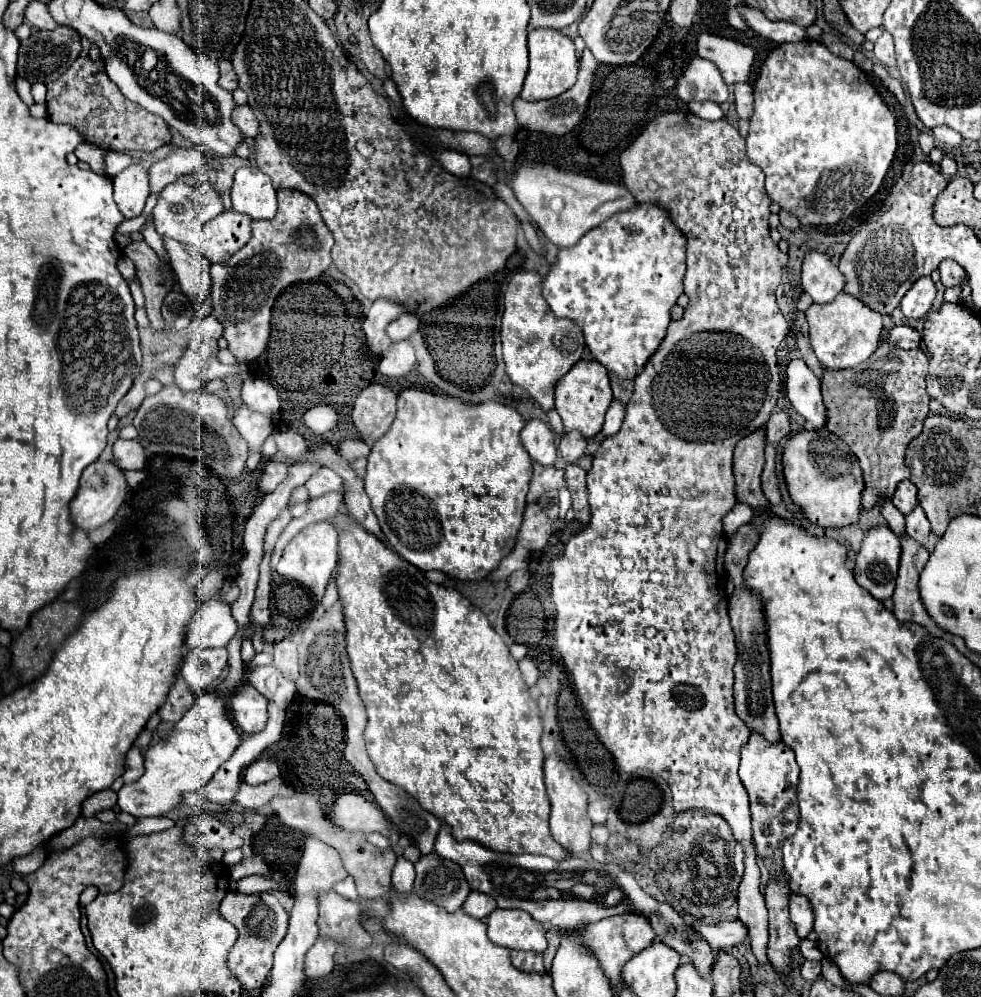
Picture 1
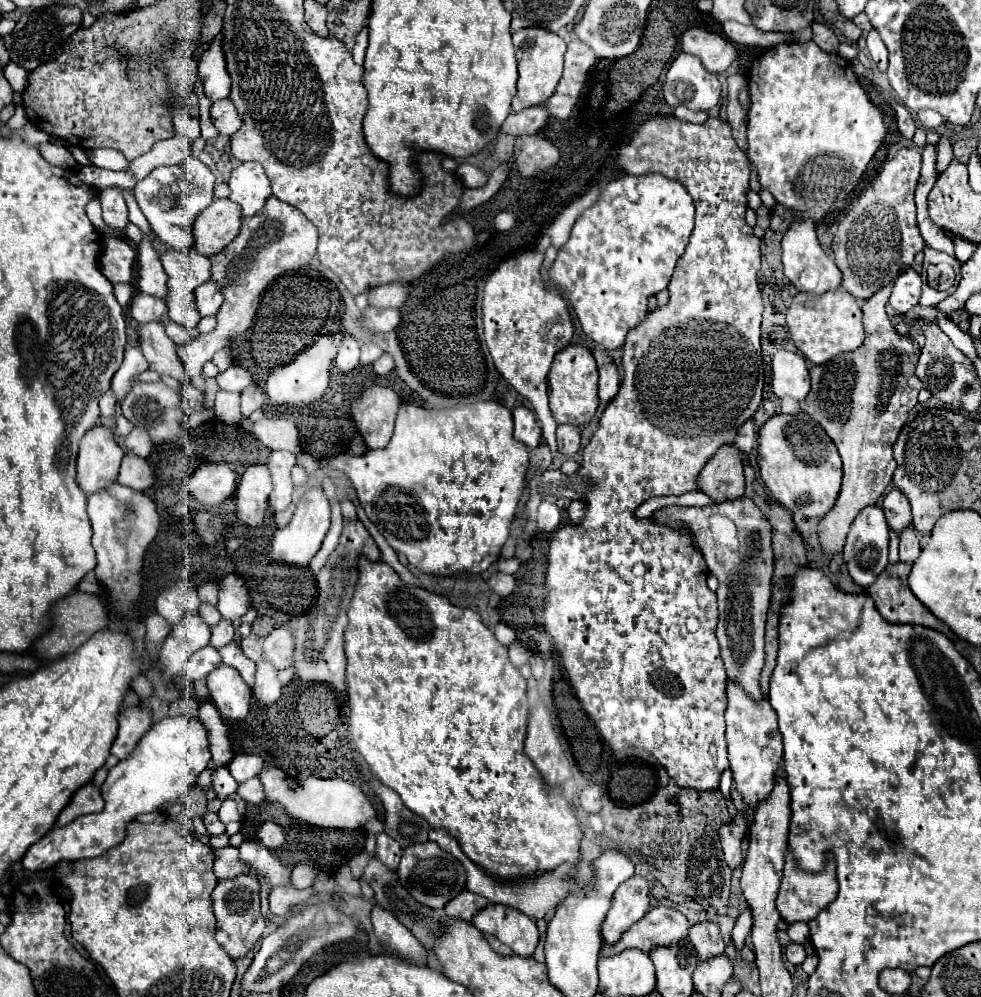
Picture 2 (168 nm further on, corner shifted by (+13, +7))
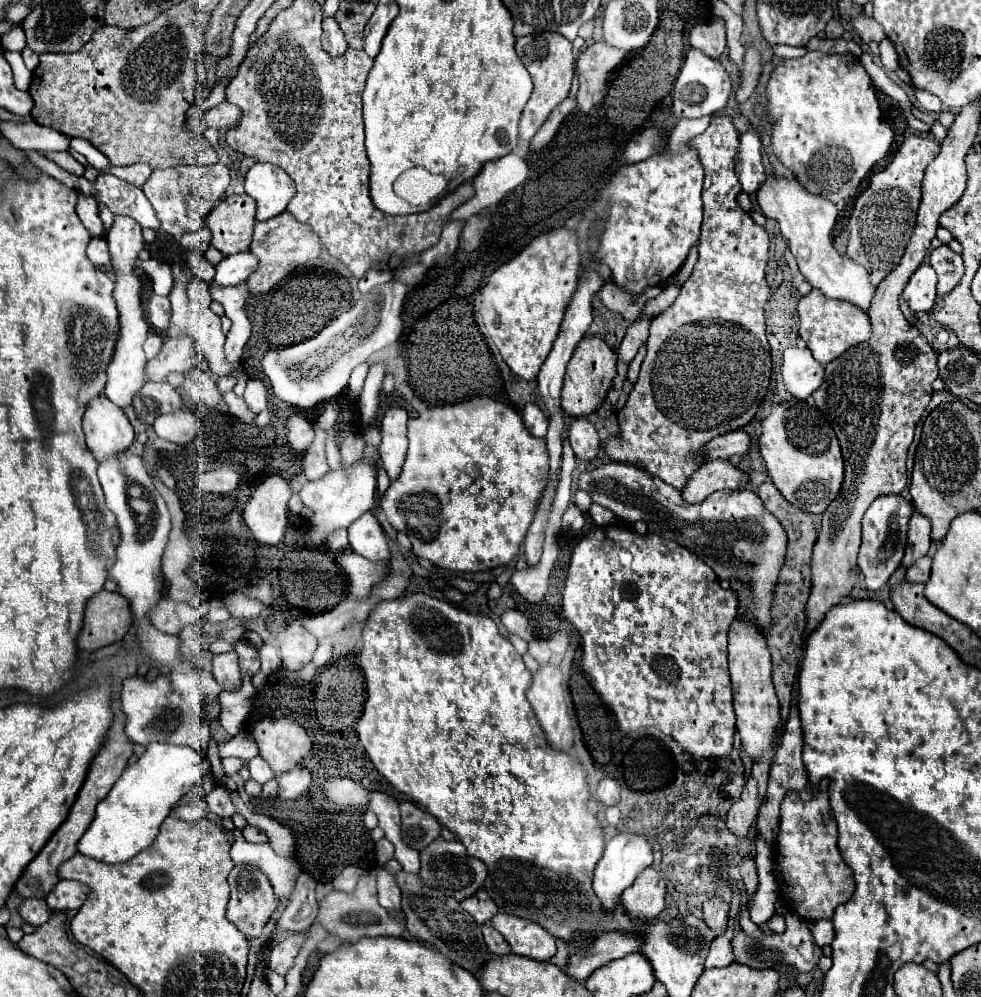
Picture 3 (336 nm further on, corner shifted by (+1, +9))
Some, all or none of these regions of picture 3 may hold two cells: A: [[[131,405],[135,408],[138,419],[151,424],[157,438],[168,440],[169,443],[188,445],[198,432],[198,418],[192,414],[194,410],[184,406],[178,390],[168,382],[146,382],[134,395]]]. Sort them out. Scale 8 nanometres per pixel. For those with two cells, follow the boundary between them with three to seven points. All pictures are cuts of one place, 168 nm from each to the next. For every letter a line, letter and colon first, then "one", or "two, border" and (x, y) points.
A: two, border (185, 408), (159, 415), (152, 424)

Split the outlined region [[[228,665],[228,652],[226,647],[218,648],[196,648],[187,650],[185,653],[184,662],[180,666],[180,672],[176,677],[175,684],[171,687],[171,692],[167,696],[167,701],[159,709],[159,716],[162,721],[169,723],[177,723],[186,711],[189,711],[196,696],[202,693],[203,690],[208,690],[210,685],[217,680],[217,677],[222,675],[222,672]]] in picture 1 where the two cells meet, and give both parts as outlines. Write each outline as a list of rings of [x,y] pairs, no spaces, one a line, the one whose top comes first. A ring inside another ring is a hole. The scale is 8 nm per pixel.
[[[226,647],[196,648],[186,651],[179,673],[193,696],[198,696],[203,690],[210,688],[217,677],[222,675],[227,665],[228,652]]]
[[[178,673],[175,684],[171,687],[169,696],[167,696],[167,701],[159,709],[158,714],[161,720],[171,724],[179,722],[186,711],[189,711],[195,699],[196,696],[193,696],[188,685],[181,678],[181,674]]]

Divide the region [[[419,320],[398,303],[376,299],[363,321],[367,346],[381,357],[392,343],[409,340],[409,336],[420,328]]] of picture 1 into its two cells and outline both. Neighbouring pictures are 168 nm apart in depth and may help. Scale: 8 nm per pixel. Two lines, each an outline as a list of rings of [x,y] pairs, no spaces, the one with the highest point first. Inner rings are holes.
[[[376,299],[364,316],[363,330],[367,346],[380,357],[388,350],[392,341],[387,337],[386,327],[391,321],[406,313],[405,307],[389,299]]]
[[[406,312],[387,325],[387,337],[392,343],[409,340],[409,336],[413,335],[420,328],[419,320],[418,316]]]

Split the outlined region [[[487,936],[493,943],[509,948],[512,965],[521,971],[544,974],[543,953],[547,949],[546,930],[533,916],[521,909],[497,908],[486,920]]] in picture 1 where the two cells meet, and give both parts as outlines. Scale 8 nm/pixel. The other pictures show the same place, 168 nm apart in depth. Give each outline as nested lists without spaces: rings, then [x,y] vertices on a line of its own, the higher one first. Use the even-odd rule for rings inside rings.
[[[497,908],[486,920],[487,936],[509,950],[543,954],[547,949],[546,930],[521,909]]]
[[[510,950],[510,954],[512,965],[514,965],[516,969],[531,973],[546,973],[543,954],[522,950]]]

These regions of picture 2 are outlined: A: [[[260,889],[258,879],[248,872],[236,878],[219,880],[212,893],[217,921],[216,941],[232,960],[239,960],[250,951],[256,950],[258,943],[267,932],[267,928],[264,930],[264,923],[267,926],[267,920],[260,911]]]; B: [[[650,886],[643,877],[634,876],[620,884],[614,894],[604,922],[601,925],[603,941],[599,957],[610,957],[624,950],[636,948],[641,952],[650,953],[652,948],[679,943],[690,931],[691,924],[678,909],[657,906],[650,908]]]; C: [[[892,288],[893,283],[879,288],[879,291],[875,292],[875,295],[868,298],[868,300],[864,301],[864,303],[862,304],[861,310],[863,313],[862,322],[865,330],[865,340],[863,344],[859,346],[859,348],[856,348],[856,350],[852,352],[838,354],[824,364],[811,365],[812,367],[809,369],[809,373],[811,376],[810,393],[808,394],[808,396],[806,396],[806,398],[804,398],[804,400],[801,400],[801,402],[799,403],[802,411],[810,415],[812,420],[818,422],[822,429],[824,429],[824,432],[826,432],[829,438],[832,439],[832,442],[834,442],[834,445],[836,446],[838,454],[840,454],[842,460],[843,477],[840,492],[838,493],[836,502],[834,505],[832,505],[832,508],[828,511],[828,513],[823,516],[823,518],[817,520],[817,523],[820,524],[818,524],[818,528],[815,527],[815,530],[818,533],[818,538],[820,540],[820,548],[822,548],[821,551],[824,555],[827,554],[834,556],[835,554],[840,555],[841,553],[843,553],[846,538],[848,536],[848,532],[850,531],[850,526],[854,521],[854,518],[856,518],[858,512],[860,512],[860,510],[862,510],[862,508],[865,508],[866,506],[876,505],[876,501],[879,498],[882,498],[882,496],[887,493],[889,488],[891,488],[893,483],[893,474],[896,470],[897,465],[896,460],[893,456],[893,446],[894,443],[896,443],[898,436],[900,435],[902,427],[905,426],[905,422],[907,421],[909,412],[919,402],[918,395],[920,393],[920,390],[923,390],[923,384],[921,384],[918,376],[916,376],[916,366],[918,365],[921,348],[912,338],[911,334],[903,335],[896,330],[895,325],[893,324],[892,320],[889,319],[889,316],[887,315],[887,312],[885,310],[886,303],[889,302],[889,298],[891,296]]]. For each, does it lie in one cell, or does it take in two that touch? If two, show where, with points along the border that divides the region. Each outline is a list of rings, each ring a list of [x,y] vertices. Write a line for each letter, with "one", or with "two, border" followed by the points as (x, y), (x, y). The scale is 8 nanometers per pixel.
A: one
B: two, border (649, 911), (616, 941), (611, 944), (603, 943)
C: one

